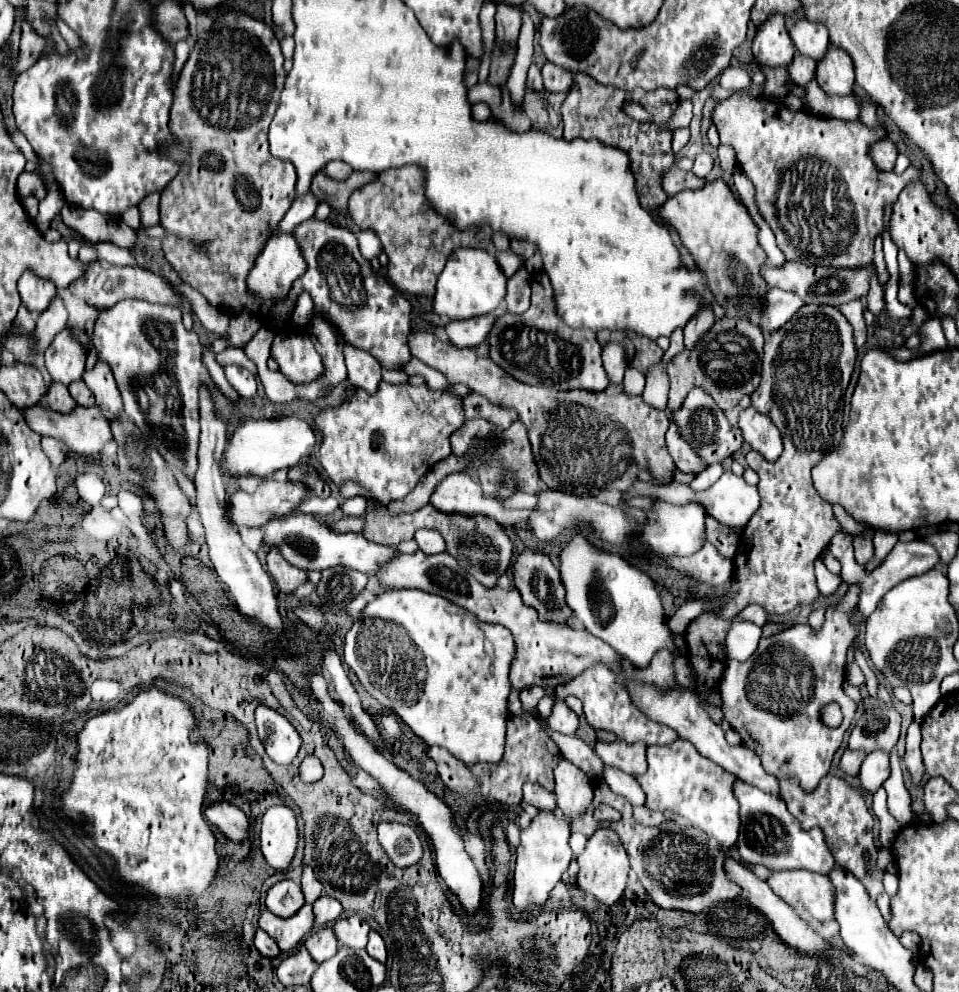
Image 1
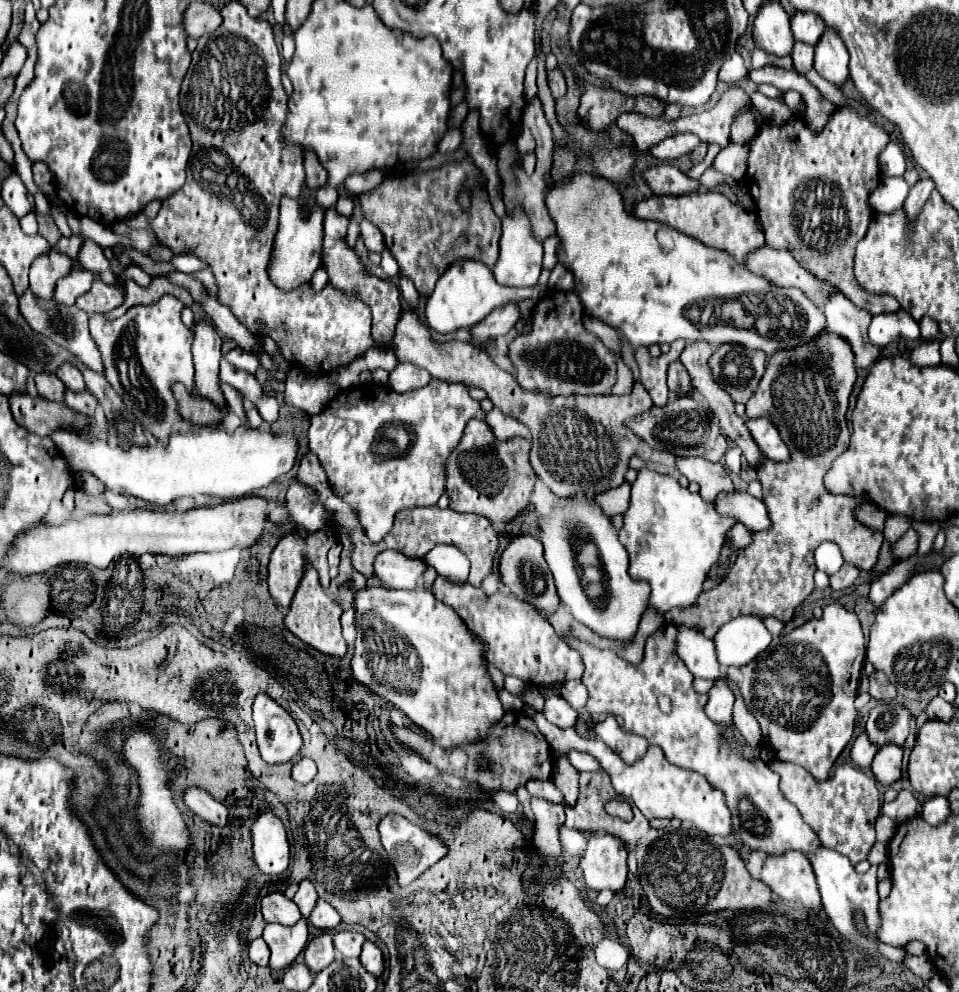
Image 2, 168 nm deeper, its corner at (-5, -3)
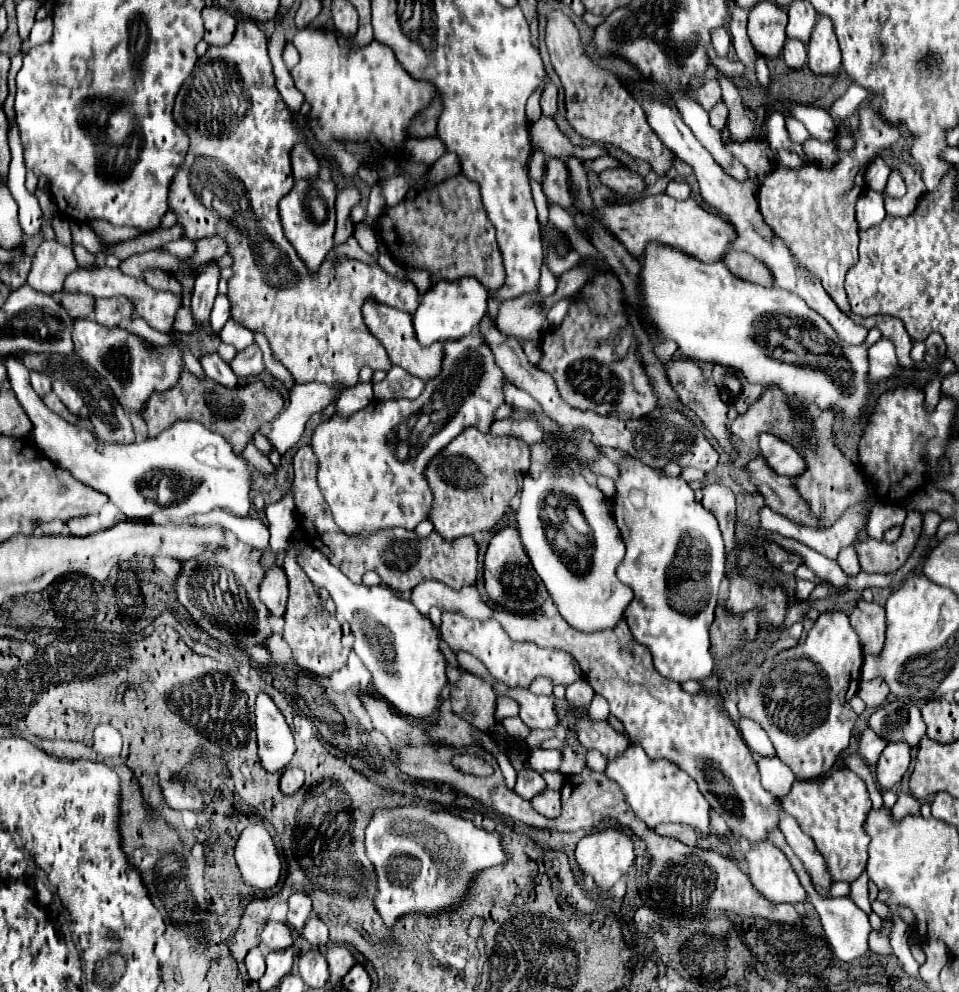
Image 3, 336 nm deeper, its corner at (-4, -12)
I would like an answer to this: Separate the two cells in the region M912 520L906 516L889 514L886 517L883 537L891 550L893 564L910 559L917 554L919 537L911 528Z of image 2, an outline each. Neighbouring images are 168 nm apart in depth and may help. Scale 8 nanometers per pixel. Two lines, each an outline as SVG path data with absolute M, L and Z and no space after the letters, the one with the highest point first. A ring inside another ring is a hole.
M887 515L883 528L885 543L899 541L900 537L903 537L904 533L911 529L911 524L912 520L906 516Z
M913 528L908 529L899 541L887 543L888 549L891 550L891 557L893 557L893 564L899 561L910 559L914 554L917 554L919 537L917 531Z

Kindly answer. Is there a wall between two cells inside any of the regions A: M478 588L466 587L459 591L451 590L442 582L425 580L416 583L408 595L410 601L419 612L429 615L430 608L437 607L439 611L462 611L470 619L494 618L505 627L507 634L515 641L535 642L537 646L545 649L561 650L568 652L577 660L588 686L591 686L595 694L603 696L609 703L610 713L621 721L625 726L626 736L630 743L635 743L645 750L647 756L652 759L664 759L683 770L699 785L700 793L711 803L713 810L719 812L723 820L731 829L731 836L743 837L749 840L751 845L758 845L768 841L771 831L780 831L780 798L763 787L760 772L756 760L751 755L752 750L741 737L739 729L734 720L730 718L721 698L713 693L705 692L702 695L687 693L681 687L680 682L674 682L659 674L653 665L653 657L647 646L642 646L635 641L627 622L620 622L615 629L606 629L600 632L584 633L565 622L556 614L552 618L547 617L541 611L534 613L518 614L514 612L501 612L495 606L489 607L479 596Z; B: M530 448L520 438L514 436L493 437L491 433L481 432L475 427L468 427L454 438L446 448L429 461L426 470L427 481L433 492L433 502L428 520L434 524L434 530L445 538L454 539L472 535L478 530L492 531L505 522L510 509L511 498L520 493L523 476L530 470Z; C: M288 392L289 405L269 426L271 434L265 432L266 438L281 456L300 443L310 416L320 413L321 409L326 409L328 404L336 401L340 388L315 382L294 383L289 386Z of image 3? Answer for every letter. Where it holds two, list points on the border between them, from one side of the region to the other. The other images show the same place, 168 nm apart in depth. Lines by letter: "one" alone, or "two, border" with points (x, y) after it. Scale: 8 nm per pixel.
A: one
B: one
C: one

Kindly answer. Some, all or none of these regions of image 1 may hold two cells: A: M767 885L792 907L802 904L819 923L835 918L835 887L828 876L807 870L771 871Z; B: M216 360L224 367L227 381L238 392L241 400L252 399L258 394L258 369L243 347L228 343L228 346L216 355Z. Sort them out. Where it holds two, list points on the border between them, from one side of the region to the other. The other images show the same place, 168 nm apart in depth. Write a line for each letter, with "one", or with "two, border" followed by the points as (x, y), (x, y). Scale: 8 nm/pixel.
A: one
B: two, border (224, 367), (228, 364), (240, 365), (256, 376)

